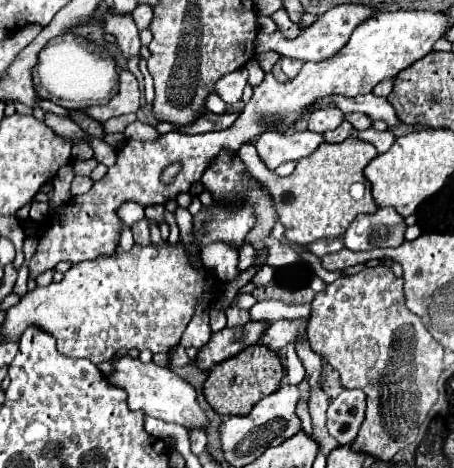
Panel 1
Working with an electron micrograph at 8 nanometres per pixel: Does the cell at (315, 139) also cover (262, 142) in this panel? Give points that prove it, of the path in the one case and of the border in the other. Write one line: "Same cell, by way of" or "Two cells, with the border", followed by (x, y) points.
Same cell, by way of (290, 148)

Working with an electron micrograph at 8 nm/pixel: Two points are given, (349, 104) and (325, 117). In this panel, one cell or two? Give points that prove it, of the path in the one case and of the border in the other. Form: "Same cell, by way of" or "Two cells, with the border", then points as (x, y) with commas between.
Two cells, with the border (312, 112), (316, 111), (317, 109), (320, 109), (321, 107), (330, 105), (333, 102), (337, 107), (340, 107), (340, 110), (345, 114)

